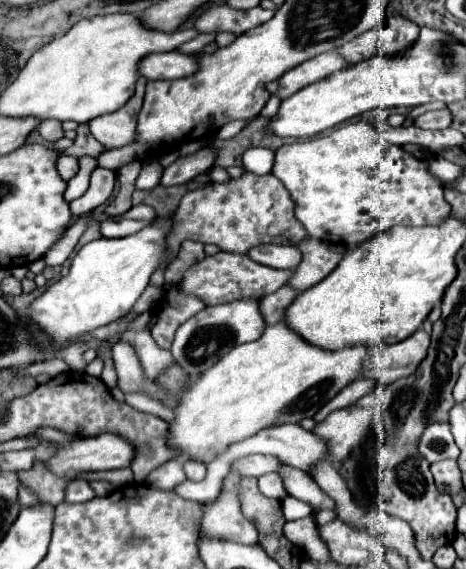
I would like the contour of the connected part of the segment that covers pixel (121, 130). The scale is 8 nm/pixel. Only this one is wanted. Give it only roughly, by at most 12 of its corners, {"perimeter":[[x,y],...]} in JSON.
{"perimeter":[[146,80],[118,112],[90,122],[92,136],[106,150],[136,140],[136,120]]}

